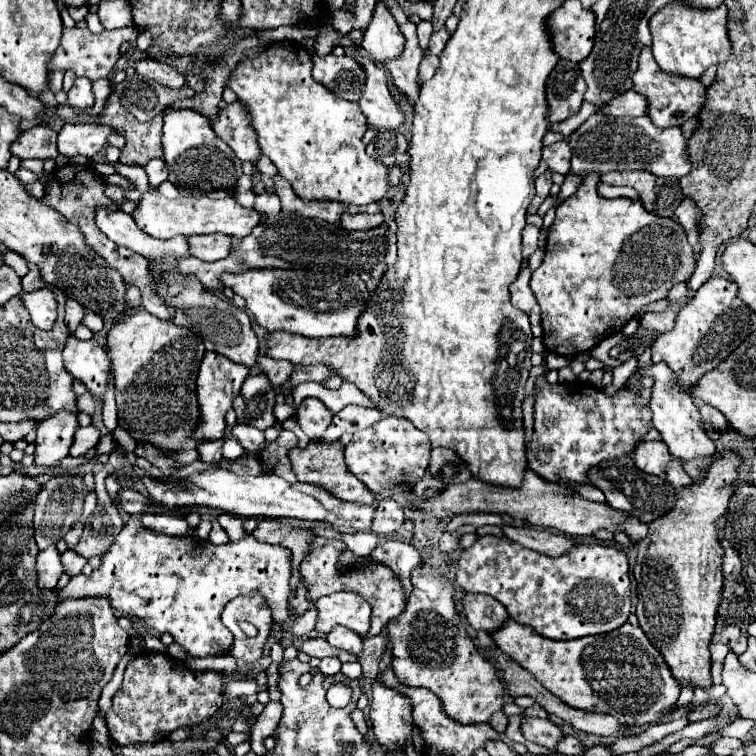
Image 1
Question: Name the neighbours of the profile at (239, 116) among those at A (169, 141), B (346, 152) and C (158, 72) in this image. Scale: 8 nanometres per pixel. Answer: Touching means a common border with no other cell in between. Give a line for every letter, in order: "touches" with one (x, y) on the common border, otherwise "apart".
A: touches (225, 143)
B: touches (250, 125)
C: apart

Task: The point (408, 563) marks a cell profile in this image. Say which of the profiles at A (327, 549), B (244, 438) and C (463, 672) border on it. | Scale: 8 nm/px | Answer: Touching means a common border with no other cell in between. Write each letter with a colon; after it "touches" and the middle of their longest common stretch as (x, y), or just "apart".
A: touches (395, 575)
B: apart
C: touches (411, 580)

